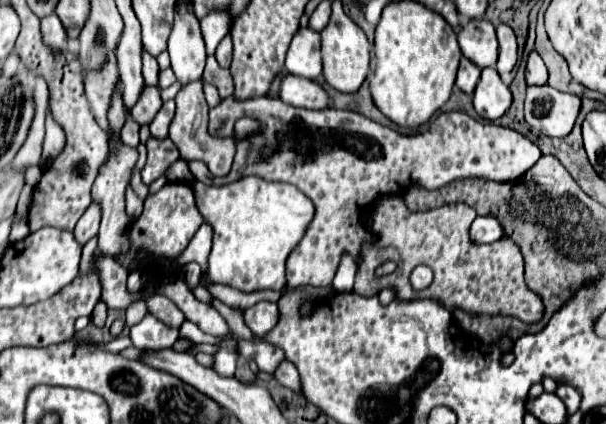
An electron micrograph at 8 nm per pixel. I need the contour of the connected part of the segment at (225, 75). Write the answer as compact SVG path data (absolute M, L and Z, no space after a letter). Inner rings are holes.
M213 55L207 57L207 65L205 65L205 71L203 71L203 83L215 85L217 91L219 91L219 95L221 95L221 99L229 97L231 89L233 89L233 81L231 81L229 69L219 67L219 63L215 61Z

